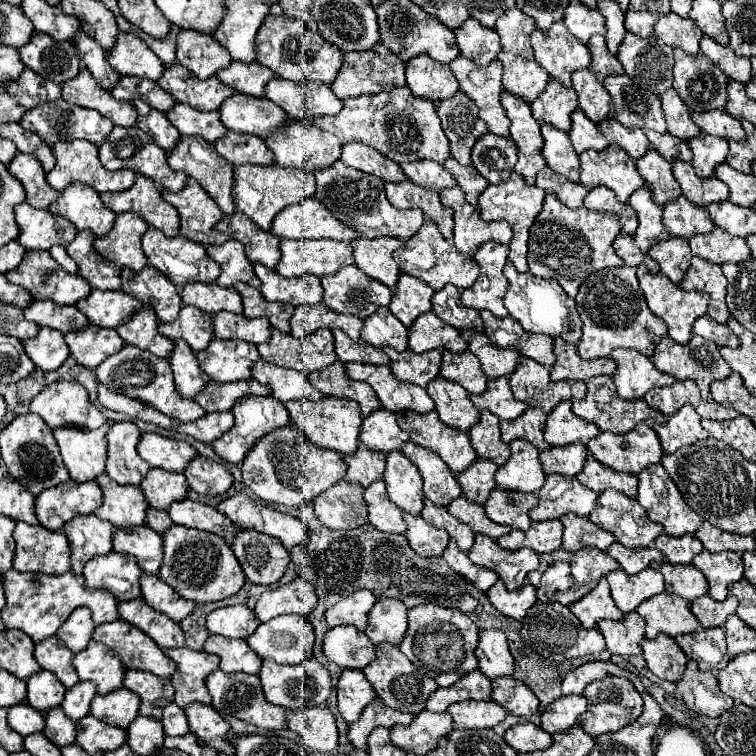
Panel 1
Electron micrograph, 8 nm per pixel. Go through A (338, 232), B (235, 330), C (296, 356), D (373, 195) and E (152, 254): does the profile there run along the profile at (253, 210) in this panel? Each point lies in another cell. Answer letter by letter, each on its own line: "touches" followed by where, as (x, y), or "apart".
A: touches (286, 207)
B: apart
C: apart
D: touches (315, 183)
E: apart

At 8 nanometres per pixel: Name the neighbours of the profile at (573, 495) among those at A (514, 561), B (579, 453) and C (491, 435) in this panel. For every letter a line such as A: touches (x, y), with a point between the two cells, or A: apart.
A: apart
B: touches (562, 474)
C: apart

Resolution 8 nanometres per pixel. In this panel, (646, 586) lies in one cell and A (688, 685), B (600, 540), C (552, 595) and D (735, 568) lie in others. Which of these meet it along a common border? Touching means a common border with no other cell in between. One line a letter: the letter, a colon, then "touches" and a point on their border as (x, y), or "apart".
A: apart
B: apart
C: touches (611, 570)
D: apart

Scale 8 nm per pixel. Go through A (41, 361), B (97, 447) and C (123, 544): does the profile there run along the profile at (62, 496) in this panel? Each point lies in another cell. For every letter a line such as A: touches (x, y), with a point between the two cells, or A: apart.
A: apart
B: touches (82, 481)
C: apart

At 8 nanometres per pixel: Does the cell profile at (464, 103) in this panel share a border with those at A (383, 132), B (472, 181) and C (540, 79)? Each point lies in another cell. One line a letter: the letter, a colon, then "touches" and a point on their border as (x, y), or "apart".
A: touches (443, 130)
B: touches (459, 161)
C: apart

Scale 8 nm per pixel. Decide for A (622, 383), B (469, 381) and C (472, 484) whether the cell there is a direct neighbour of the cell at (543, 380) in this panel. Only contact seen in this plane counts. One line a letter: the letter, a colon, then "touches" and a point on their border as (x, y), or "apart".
A: apart
B: apart
C: apart

